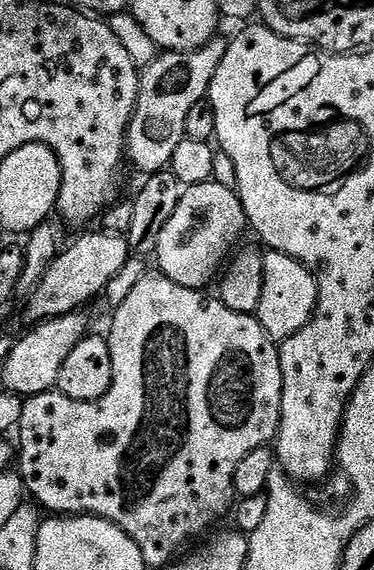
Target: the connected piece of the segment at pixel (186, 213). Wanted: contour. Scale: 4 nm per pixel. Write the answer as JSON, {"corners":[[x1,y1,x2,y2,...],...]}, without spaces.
{"corners":[[214,180,189,185,185,188,178,207,174,207,174,215,170,215,166,227,162,227,154,261,160,264,157,265,159,272,174,279,174,283,203,290,204,285,211,283,212,276,214,281,221,272,222,266,237,248,236,240,248,228,248,216,244,213,240,194,235,189,227,189]]}

